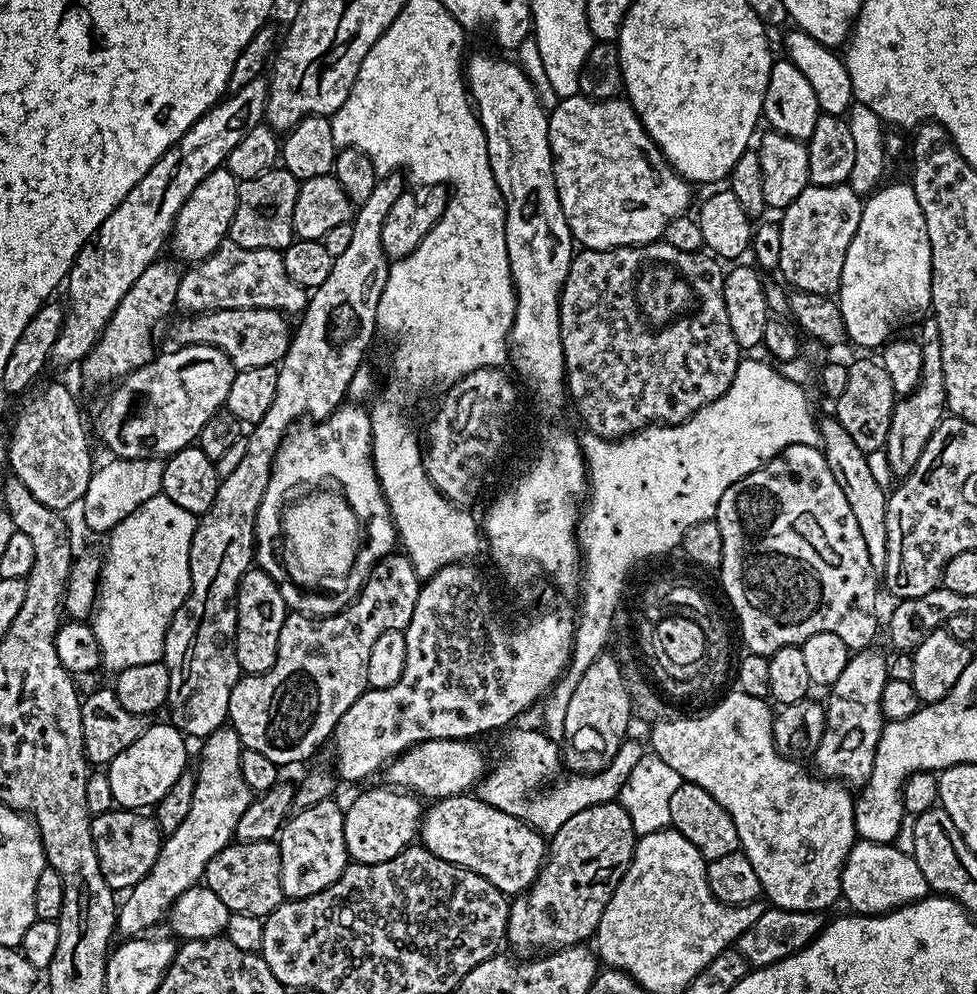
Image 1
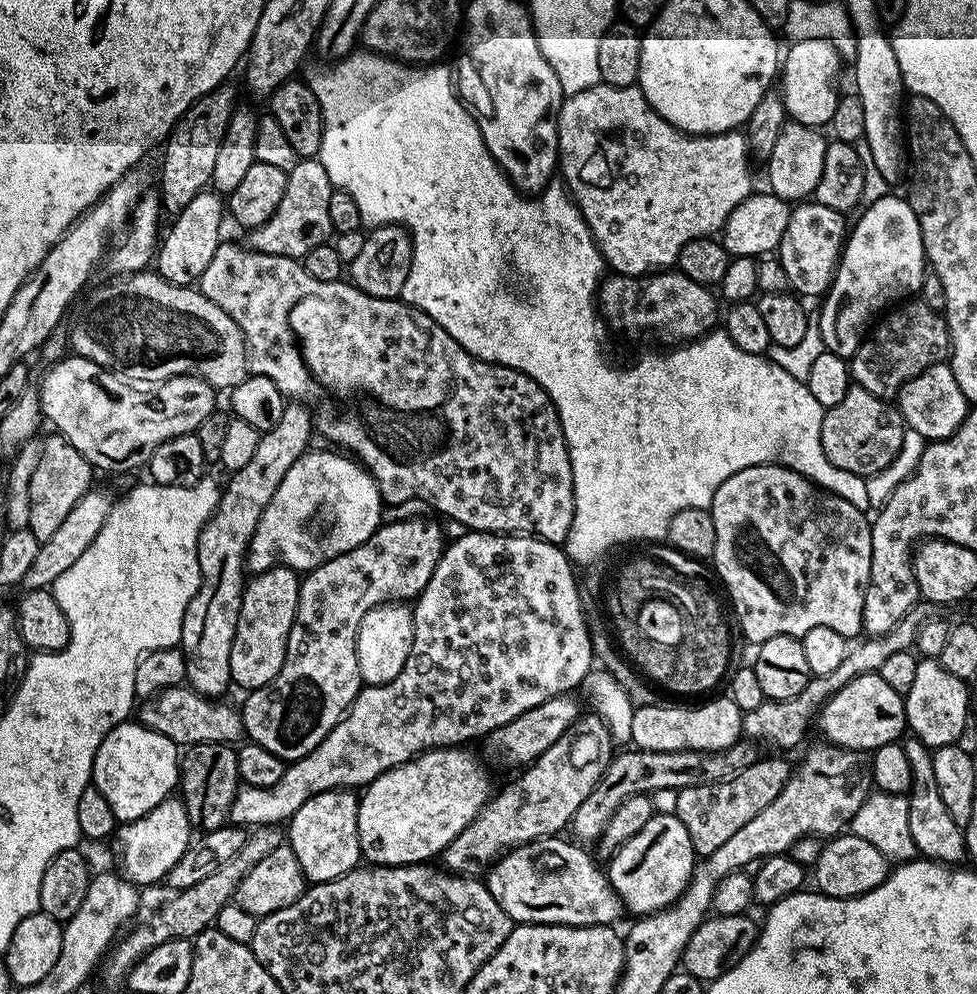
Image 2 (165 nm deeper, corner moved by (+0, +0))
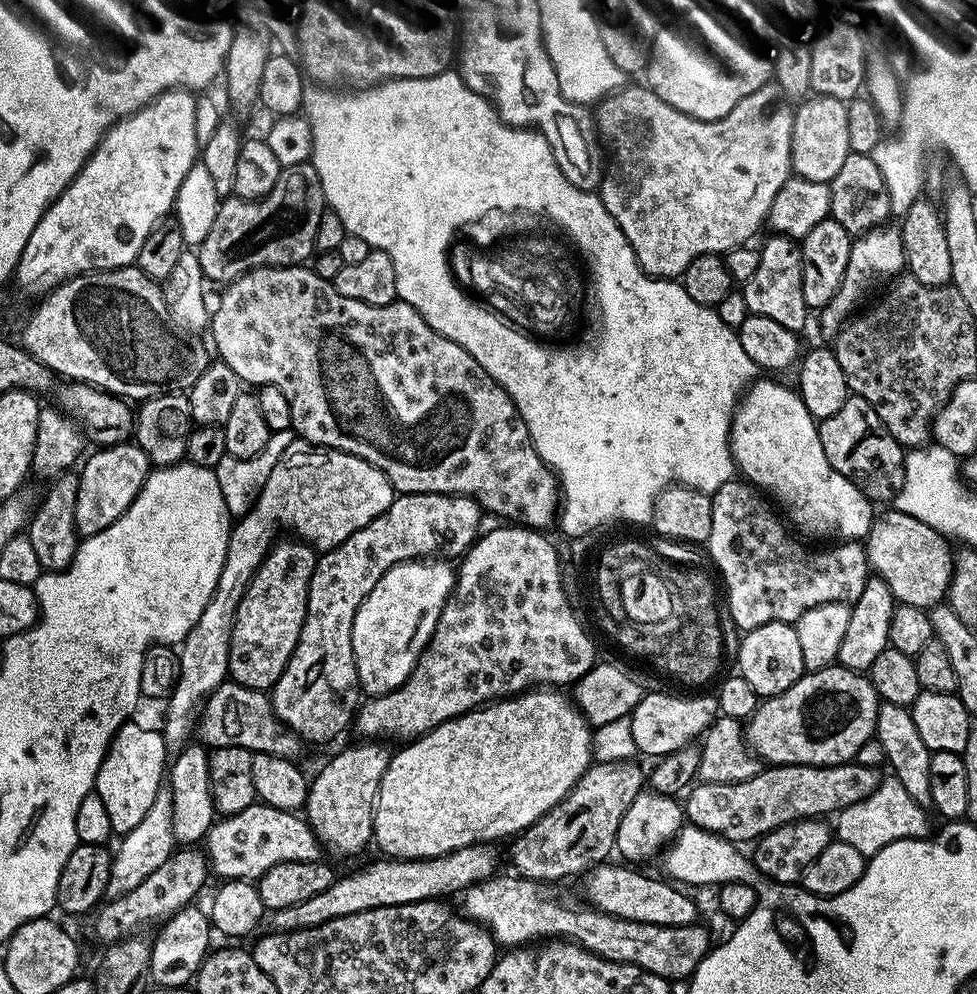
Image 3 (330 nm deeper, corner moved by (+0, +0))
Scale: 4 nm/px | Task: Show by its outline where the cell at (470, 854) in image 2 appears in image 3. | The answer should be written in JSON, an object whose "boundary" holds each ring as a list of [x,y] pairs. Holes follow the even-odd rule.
{"boundary":[[[491,843],[471,844],[456,848],[441,856],[431,856],[425,860],[398,860],[395,858],[379,858],[373,864],[352,872],[349,876],[337,875],[336,881],[322,894],[314,894],[314,898],[306,898],[306,902],[297,902],[295,906],[286,906],[282,910],[272,912],[271,927],[278,932],[297,932],[303,928],[322,926],[334,918],[342,918],[350,914],[362,914],[366,910],[398,906],[399,904],[417,904],[423,900],[448,898],[454,892],[463,893],[464,889],[491,880],[497,875],[496,868],[502,864],[502,856],[495,852]]]}

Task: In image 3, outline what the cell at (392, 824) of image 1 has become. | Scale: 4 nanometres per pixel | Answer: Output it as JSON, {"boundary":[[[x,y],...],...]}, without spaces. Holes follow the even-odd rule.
{"boundary":[[[541,686],[521,692],[519,696],[493,700],[491,704],[486,704],[482,708],[473,708],[465,716],[455,716],[452,720],[442,722],[434,730],[424,733],[423,736],[415,737],[401,747],[404,748],[401,752],[393,751],[386,766],[386,774],[382,774],[382,782],[376,795],[376,807],[372,809],[374,844],[384,851],[381,853],[385,857],[398,860],[425,860],[431,856],[441,856],[452,852],[462,846],[497,842],[496,840],[502,839],[503,836],[515,837],[525,828],[529,828],[535,820],[546,815],[551,808],[558,806],[558,802],[562,802],[570,794],[570,790],[580,781],[582,774],[594,760],[592,754],[593,729],[585,720],[584,713],[569,697],[567,700],[560,692],[563,691],[552,686]]]}

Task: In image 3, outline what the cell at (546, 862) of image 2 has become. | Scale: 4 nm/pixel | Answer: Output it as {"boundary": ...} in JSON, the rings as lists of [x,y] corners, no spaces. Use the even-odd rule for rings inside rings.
{"boundary":[[[605,862],[596,865],[591,873],[583,877],[583,899],[589,905],[595,906],[601,912],[610,914],[614,918],[622,918],[630,922],[646,922],[658,926],[681,928],[687,924],[697,923],[696,904],[675,883],[667,879],[655,880],[644,872],[635,872],[635,867],[625,866],[623,863],[612,864]]]}

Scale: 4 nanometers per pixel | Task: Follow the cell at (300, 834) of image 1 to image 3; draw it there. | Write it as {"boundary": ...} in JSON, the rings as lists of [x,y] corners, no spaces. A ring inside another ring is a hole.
{"boundary":[[[360,742],[353,748],[344,748],[320,773],[311,777],[308,785],[308,800],[303,806],[308,825],[320,839],[325,849],[333,848],[344,856],[352,856],[363,850],[373,839],[372,809],[376,807],[376,795],[382,782],[382,774],[386,774],[386,766],[390,759],[389,749],[384,749],[380,742]]]}

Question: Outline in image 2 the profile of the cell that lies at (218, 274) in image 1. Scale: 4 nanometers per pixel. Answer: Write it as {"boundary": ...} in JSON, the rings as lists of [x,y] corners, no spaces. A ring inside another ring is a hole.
{"boundary":[[[221,242],[218,250],[214,250],[214,258],[206,265],[206,270],[202,270],[198,281],[200,292],[206,298],[210,298],[210,302],[214,302],[214,306],[222,306],[222,310],[226,310],[226,314],[230,314],[230,318],[234,318],[234,322],[240,327],[240,333],[244,335],[245,345],[250,349],[250,364],[254,367],[255,375],[265,376],[270,378],[270,382],[274,382],[278,386],[278,390],[286,398],[291,398],[293,401],[299,402],[307,406],[312,413],[312,423],[315,431],[320,432],[328,440],[333,440],[341,449],[347,450],[359,463],[363,464],[372,477],[376,480],[376,485],[380,488],[381,497],[388,506],[399,506],[408,500],[419,500],[426,502],[432,508],[437,508],[441,512],[441,517],[449,516],[447,519],[451,523],[459,524],[461,529],[471,530],[474,532],[498,532],[501,534],[527,534],[535,536],[539,539],[550,542],[551,544],[561,545],[565,543],[568,538],[570,526],[573,524],[573,506],[575,500],[573,498],[573,470],[572,463],[569,458],[569,450],[566,446],[565,436],[562,434],[561,422],[556,413],[556,407],[552,405],[552,399],[546,394],[546,390],[542,390],[542,386],[538,386],[538,382],[534,382],[534,378],[530,378],[526,374],[522,374],[513,368],[507,368],[501,364],[486,364],[476,359],[475,356],[470,355],[458,341],[450,335],[442,326],[438,326],[438,322],[434,322],[434,318],[430,318],[430,314],[426,314],[420,308],[416,308],[412,304],[404,303],[403,299],[397,298],[394,300],[383,300],[382,298],[374,298],[366,295],[362,290],[358,290],[356,285],[351,282],[345,282],[343,279],[335,280],[334,282],[318,282],[318,278],[312,277],[311,274],[306,274],[303,263],[299,259],[291,256],[279,256],[278,254],[262,254],[256,252],[250,247],[240,244],[228,244],[228,242]]]}

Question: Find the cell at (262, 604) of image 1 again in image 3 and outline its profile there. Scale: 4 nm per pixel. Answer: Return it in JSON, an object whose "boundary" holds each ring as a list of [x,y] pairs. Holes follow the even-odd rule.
{"boundary":[[[299,538],[288,539],[292,540],[282,541],[283,539],[281,539],[268,549],[268,555],[258,566],[252,581],[248,583],[248,589],[242,594],[242,602],[238,602],[238,614],[234,618],[232,637],[230,638],[228,676],[235,683],[247,688],[268,690],[278,682],[278,678],[284,673],[294,654],[294,646],[298,642],[306,618],[310,578],[316,569],[318,552],[312,545],[305,544]]]}

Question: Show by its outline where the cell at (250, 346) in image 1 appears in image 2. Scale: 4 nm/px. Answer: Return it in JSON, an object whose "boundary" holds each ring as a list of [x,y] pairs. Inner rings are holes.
{"boundary":[[[145,270],[117,275],[109,284],[94,289],[86,296],[79,301],[80,313],[73,318],[72,329],[67,329],[67,343],[75,355],[113,374],[132,382],[159,382],[175,376],[197,376],[217,390],[238,386],[245,375],[246,345],[240,327],[230,314],[226,314],[226,310],[222,310],[222,306],[214,306],[210,298],[203,296],[199,287],[171,284],[163,280],[159,272]]]}

